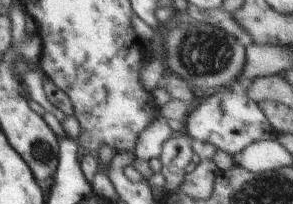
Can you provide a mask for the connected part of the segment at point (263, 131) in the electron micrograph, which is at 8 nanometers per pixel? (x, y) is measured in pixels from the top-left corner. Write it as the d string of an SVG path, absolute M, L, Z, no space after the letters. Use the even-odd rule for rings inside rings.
M223 87L221 90L211 91L198 106L189 110L183 132L193 140L213 144L229 155L237 154L257 141L277 141L276 133L269 127L266 115L259 105L235 89Z

